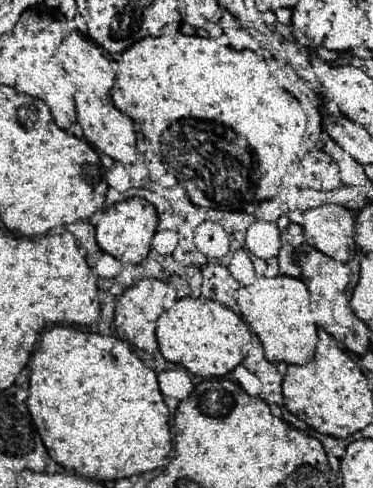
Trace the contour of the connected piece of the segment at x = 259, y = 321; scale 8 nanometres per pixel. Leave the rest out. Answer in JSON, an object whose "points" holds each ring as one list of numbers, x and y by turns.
{"points":[[279,275,273,279,259,277,257,283,251,287,239,287,237,307,241,309,251,329,259,335,265,357,269,361,283,361,287,347,293,347,295,365,305,365,313,359,313,351,317,345,317,327,309,311,309,289,301,279,287,275]]}

